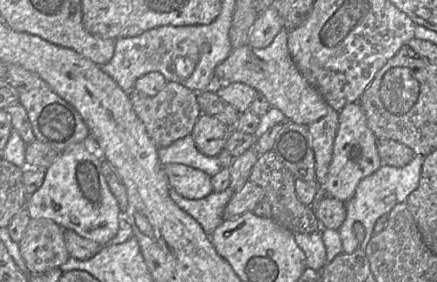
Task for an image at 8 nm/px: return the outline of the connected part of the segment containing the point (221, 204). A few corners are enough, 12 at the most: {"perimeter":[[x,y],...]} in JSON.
{"perimeter":[[169,186],[169,196],[210,237],[223,222],[233,191],[187,199]]}

